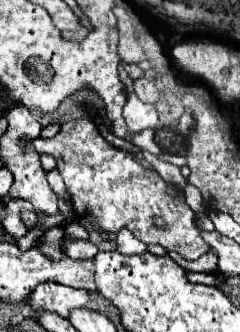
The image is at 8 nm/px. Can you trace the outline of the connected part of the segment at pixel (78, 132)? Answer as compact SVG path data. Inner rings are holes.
M77 119L61 125L61 131L51 137L19 137L21 147L33 147L37 155L53 155L59 173L73 197L73 209L79 219L99 225L107 233L129 229L145 245L161 245L167 251L179 253L183 259L199 259L209 253L211 247L201 239L195 227L195 213L185 203L185 193L165 183L157 171L145 169L133 153L117 149L99 137L93 121ZM155 217L165 221L165 229L155 225Z

